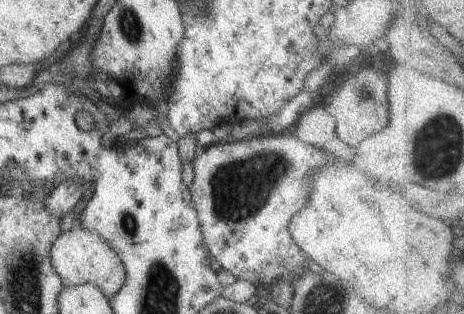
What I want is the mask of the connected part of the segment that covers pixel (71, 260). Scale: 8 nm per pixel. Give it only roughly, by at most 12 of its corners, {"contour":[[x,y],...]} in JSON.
{"contour":[[80,226],[57,235],[50,261],[64,286],[111,298],[124,281],[117,253]]}

